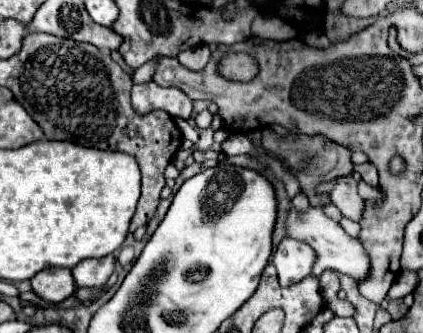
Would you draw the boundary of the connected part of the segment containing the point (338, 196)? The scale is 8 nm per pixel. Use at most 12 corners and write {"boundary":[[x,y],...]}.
{"boundary":[[352,175],[338,177],[328,193],[344,217],[358,221],[362,197]]}

